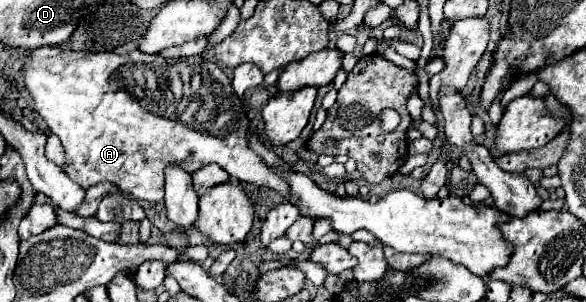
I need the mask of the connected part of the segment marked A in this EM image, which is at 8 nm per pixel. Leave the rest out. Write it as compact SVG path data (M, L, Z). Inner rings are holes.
M40 47L40 49L34 49L28 57L26 57L26 67L24 67L24 79L26 79L26 85L28 85L28 91L34 99L34 107L36 111L40 113L40 117L44 117L44 121L48 123L50 131L54 135L60 137L62 141L62 147L66 151L66 173L68 177L72 177L72 181L78 181L78 185L82 189L88 189L96 183L102 183L102 181L110 181L114 183L122 193L128 193L132 195L134 199L138 201L150 201L150 203L162 203L164 201L164 169L168 165L180 165L186 173L196 173L196 169L202 169L204 165L210 165L210 163L216 163L220 165L228 175L236 177L238 181L242 183L250 183L250 185L256 185L256 187L266 187L266 189L272 189L276 193L280 193L286 201L294 203L300 213L304 217L312 217L312 219L330 219L332 221L332 229L338 231L338 233L344 233L344 235L352 235L354 231L358 229L366 229L370 231L376 239L380 239L384 245L390 245L394 247L396 251L402 251L402 253L436 253L436 255L442 255L446 259L450 259L452 263L456 265L464 265L468 271L472 271L474 275L478 277L488 277L488 273L492 273L492 269L496 267L504 267L508 265L508 257L512 257L512 245L508 245L508 241L504 241L498 225L500 223L506 223L510 219L510 215L498 211L496 207L472 207L472 205L466 205L460 197L446 197L446 199L422 199L418 195L414 195L412 191L406 191L406 189L398 189L398 191L390 191L384 199L380 199L378 203L370 203L370 201L364 201L360 197L340 197L336 193L328 193L324 189L320 189L308 175L304 173L298 173L298 171L282 171L278 167L270 167L262 161L262 157L250 149L248 145L248 129L250 129L250 121L246 119L244 115L244 109L242 109L242 101L238 99L238 95L234 93L232 89L232 83L230 79L226 77L226 73L220 69L218 63L210 61L210 59L204 59L200 55L194 55L194 57L180 57L180 59L164 59L160 55L144 55L140 51L132 51L132 53L126 53L126 55L116 55L116 53L74 53L74 51L62 51L58 47ZM212 101L212 115L198 115L204 107L204 103Z

